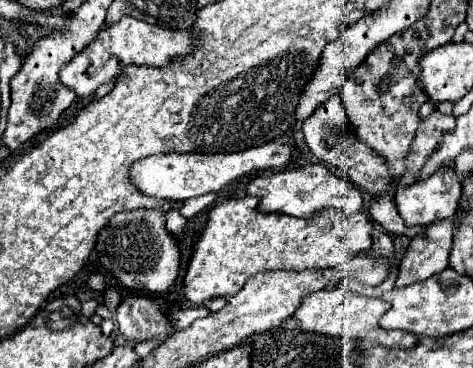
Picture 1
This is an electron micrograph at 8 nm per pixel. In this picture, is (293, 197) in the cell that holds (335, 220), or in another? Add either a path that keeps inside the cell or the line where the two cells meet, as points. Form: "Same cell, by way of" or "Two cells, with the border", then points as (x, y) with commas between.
Two cells, with the border (254, 196), (259, 199), (256, 209), (260, 213), (281, 213), (306, 219), (315, 217), (329, 208), (343, 210), (347, 214), (354, 214), (362, 210)

